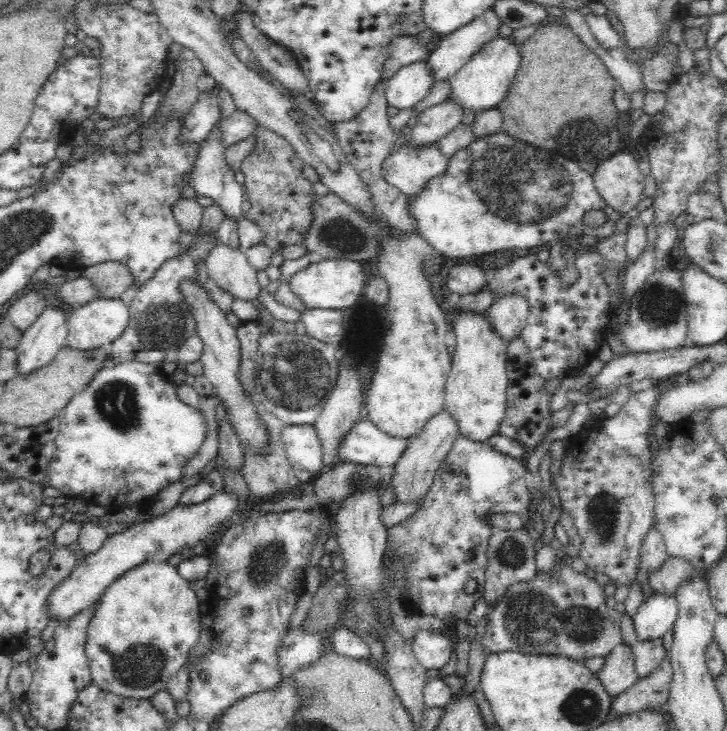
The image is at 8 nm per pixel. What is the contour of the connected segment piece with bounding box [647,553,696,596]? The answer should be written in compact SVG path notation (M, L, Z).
M668 553L657 569L648 571L648 586L656 593L668 593L673 596L676 587L694 571L696 569L686 559Z

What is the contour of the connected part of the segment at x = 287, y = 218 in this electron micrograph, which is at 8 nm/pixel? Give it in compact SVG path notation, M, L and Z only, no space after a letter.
M258 126L254 136L259 138L257 148L241 164L245 174L246 217L260 227L272 252L289 244L300 245L312 220L310 206L315 195L312 182L302 175L303 162L279 134Z

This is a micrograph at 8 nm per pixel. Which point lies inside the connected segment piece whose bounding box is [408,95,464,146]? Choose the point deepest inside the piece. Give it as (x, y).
(437, 120)

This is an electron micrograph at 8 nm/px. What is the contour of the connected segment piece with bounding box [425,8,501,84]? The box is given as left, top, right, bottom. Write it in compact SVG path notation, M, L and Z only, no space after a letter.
M490 8L449 35L439 37L437 45L429 47L425 58L433 83L450 82L469 56L474 55L484 42L498 35L500 25L500 20Z

